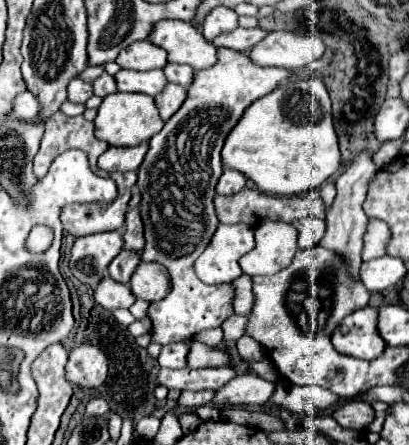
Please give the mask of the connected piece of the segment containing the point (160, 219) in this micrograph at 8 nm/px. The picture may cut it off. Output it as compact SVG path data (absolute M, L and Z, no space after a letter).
M221 47L219 61L195 73L183 107L149 141L145 161L137 171L137 187L143 195L141 219L147 241L141 259L165 265L171 275L171 293L159 303L151 303L147 309L151 319L151 341L159 345L189 341L203 329L221 327L221 323L233 315L233 285L203 283L195 275L193 263L205 251L219 225L213 197L215 185L223 173L221 149L227 135L253 101L271 93L291 75L293 71L289 69L259 67L247 53Z

